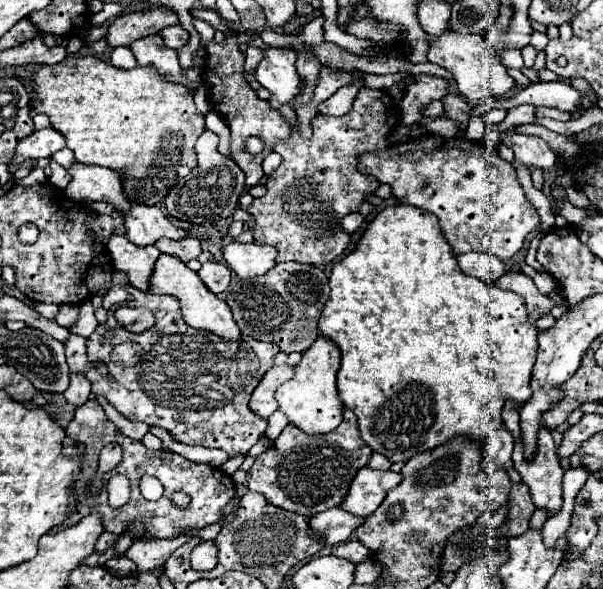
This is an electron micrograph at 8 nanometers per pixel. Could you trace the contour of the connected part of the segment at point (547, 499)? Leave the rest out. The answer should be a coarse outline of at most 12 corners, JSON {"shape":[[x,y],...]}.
{"shape":[[504,405],[502,419],[514,435],[514,469],[528,485],[536,509],[562,507],[564,469],[546,427],[538,453],[524,457],[518,409]]}

